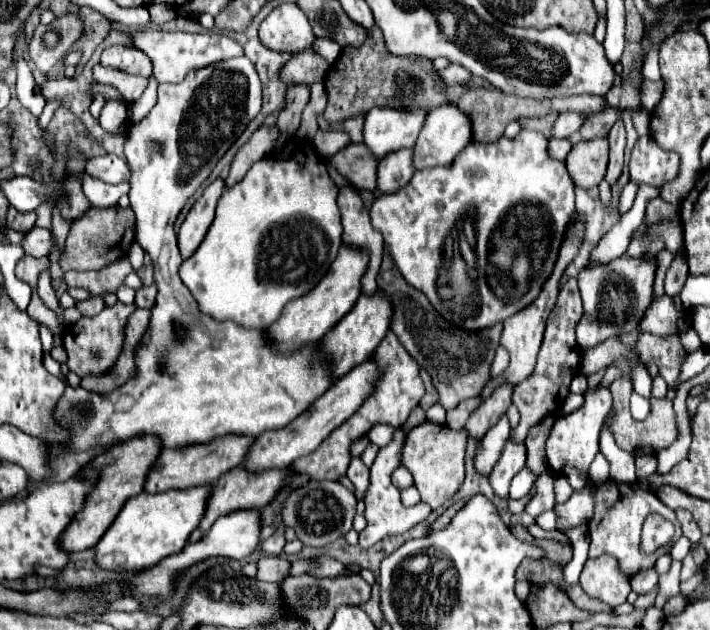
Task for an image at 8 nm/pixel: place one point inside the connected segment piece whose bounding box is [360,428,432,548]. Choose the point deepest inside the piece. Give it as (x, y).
(385, 514)

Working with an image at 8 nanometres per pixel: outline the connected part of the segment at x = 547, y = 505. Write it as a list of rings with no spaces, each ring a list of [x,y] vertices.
[[[542,474],[538,478],[538,506],[526,506],[526,512],[530,516],[540,516],[546,510],[552,510],[556,506],[556,498],[554,498],[554,478],[550,474]]]

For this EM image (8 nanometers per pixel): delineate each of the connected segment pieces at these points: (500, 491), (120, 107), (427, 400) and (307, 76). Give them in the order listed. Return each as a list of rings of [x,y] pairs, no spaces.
[[[508,440],[498,464],[494,466],[494,470],[490,474],[490,486],[494,488],[498,498],[508,498],[510,480],[524,468],[524,462],[526,462],[524,444],[514,444]]]
[[[110,100],[104,104],[102,114],[100,114],[100,126],[108,132],[118,132],[118,124],[128,116],[126,104],[120,104],[118,100]]]
[[[422,370],[422,380],[425,385],[425,394],[419,402],[419,406],[424,411],[427,411],[438,400],[438,393],[433,385],[431,376],[426,370]]]
[[[304,50],[304,52],[298,52],[294,54],[286,66],[282,68],[282,78],[286,78],[286,84],[292,86],[292,84],[316,84],[316,82],[322,82],[326,72],[328,72],[330,64],[314,54],[312,50]]]

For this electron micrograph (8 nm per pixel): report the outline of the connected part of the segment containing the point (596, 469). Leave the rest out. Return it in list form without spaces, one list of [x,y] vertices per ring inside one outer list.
[[[600,452],[590,465],[589,475],[595,483],[604,482],[609,479],[609,464]]]

